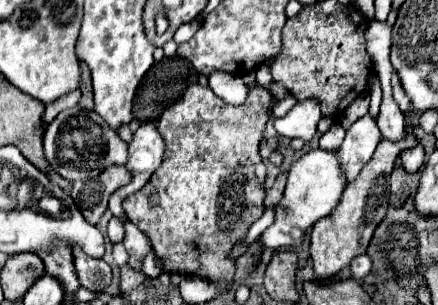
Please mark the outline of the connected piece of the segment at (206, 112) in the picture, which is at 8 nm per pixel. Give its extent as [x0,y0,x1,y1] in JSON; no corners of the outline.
[124,84,270,284]

